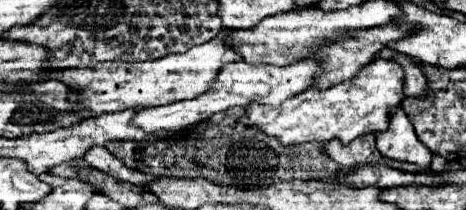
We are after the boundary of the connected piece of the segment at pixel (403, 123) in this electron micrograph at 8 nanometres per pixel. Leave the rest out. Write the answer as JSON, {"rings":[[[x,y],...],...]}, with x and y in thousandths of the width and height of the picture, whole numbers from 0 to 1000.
{"rings":[[[861,510],[843,519],[835,576],[839,576],[839,595],[826,633],[805,633],[813,729],[835,757],[891,776],[891,786],[921,805],[929,729],[895,662],[891,614],[886,614],[882,576],[873,567],[869,529]]]}

